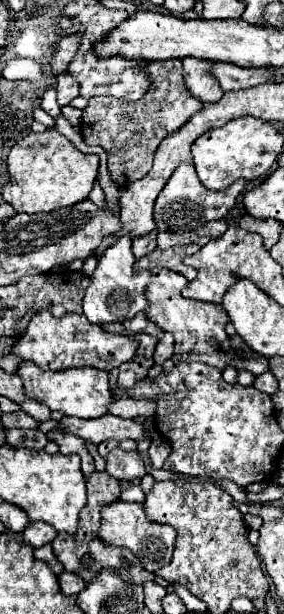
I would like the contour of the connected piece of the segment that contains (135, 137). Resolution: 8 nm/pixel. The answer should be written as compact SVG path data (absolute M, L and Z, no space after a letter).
M181 59L167 61L149 61L145 65L147 75L151 77L151 85L147 95L139 101L127 101L117 97L93 97L83 109L81 117L81 135L85 143L99 145L109 155L109 175L111 181L119 187L127 187L129 183L141 179L149 169L153 155L159 143L179 131L191 115L195 115L203 105L199 99L191 97L185 89L181 75Z

